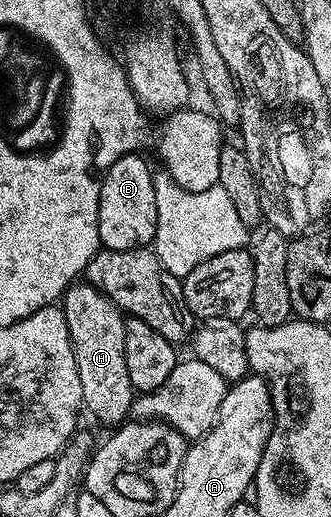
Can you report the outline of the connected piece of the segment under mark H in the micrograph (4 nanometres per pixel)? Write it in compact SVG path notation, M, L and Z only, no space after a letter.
M85 280L76 281L68 286L61 299L61 309L77 360L86 413L91 413L97 421L111 426L107 428L115 428L126 423L137 392L129 380L129 367L125 365L123 311L113 304L109 296L105 296Z

